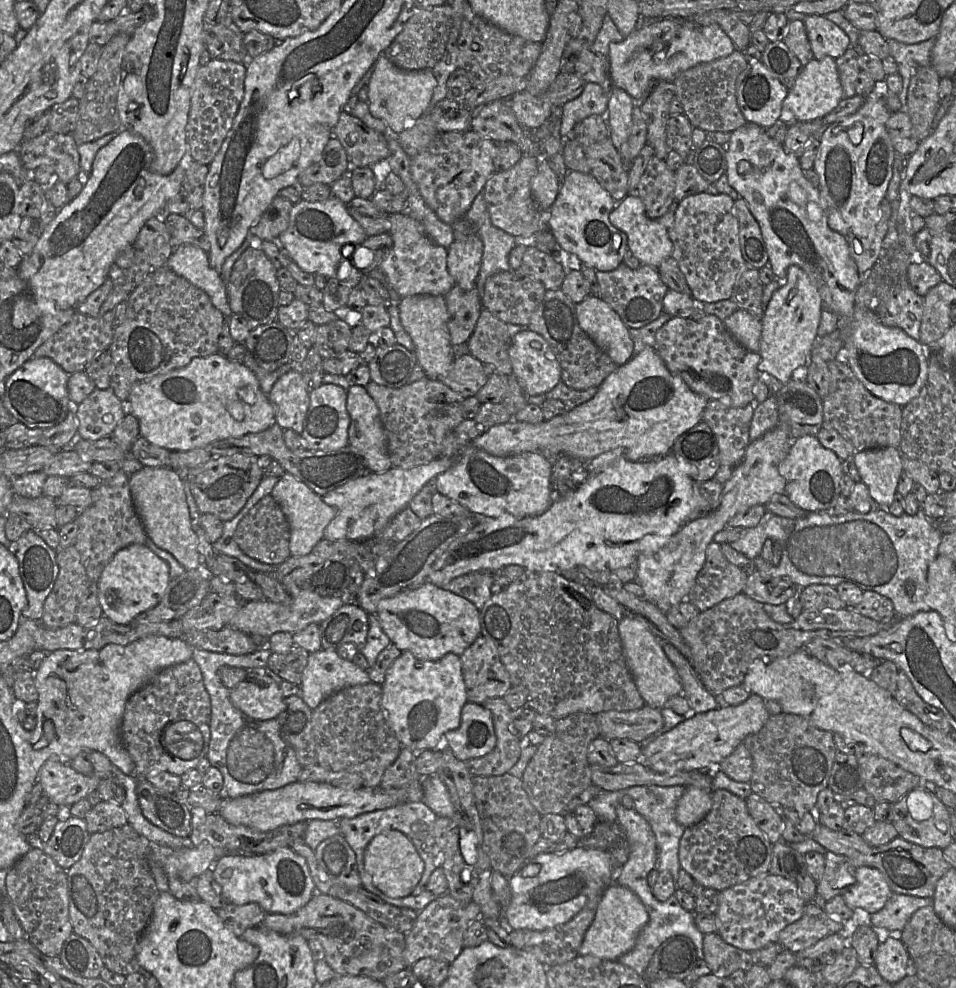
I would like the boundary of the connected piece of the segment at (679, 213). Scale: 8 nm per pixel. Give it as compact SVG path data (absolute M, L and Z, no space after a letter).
M707 192L694 194L677 201L673 225L668 228L668 235L673 244L671 257L674 258L680 270L685 275L691 288L691 297L703 302L717 302L729 299L745 267L739 243L738 220L734 215L734 200L727 194L712 195Z

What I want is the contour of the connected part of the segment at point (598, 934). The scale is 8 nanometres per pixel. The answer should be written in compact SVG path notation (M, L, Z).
M616 883L609 884L601 894L595 918L584 936L579 954L618 960L635 946L637 936L648 919L645 905L631 889Z

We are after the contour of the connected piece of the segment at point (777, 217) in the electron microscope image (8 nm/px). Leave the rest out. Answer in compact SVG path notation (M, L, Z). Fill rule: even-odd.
M746 123L730 134L726 145L728 182L740 197L746 200L751 213L759 223L769 255L768 264L775 279L785 280L791 265L802 268L817 287L824 309L838 316L838 328L845 333L842 358L854 375L875 397L904 407L919 395L927 380L928 349L902 329L884 325L872 308L857 308L855 298L862 282L862 275L850 255L846 238L829 227L826 203L821 199L819 189L805 177L798 156L787 152L782 144L766 134L765 129L755 124Z

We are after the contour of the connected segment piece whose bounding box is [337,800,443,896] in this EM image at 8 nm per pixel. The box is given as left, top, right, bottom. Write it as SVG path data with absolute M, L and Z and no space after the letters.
M407 802L391 806L384 809L377 809L365 812L354 817L345 817L337 820L340 834L347 841L356 855L356 865L358 870L364 870L364 852L370 841L378 834L386 830L398 830L407 836L415 846L419 856L424 862L424 871L418 885L414 889L413 895L419 895L425 889L431 873L443 862L443 854L440 852L433 835L434 823L437 815L424 802Z

